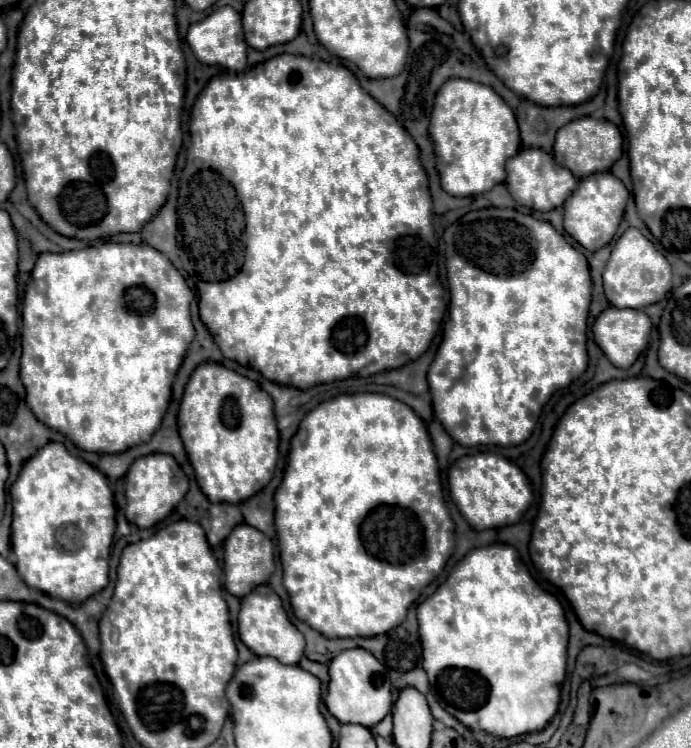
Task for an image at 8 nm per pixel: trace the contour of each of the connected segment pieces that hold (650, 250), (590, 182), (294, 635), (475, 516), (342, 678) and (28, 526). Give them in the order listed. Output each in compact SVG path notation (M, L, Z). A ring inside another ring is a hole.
M630 227L616 241L610 259L606 263L606 269L602 273L602 281L604 281L604 295L614 307L642 309L646 305L658 303L670 291L672 269L666 257L654 247L654 243L646 239L638 229Z
M610 171L592 173L580 179L580 185L576 187L576 191L572 191L568 203L564 203L564 229L584 249L598 251L612 241L620 225L620 219L624 215L626 201L628 201L628 189L618 177L614 177Z
M260 585L242 599L238 615L238 633L242 643L256 655L270 655L284 665L296 665L304 653L304 635L292 625L282 599L268 587Z
M494 453L466 455L456 463L452 463L448 471L448 487L450 487L450 497L460 509L460 513L478 531L518 523L532 499L528 479L520 471L520 467L504 459L502 455Z
M360 647L342 651L330 661L328 675L330 681L328 681L328 693L324 697L324 705L340 723L358 723L370 729L390 713L392 685L388 679L388 671L370 651L364 651Z
M48 441L34 457L30 457L14 485L10 487L14 501L14 519L12 519L12 553L16 557L16 569L28 587L38 589L50 597L62 599L72 607L80 607L88 597L98 593L108 585L108 549L114 535L114 496L106 477L100 475L90 463L70 455L62 443ZM72 525L78 535L78 541L62 541L62 529Z

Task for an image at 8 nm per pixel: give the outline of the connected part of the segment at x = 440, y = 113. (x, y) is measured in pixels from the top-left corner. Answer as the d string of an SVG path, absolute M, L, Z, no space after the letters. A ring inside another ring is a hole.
M448 79L436 93L428 135L438 157L436 171L446 193L470 197L490 191L504 181L504 163L520 149L518 123L512 109L488 85L468 79Z

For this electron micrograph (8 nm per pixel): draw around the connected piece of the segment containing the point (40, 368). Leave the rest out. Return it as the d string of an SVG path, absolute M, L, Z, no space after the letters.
M104 243L100 247L86 247L80 251L66 251L66 253L42 253L32 269L32 281L28 283L24 295L24 309L22 309L22 359L20 359L20 379L26 389L26 405L32 413L48 425L50 429L60 431L72 443L84 451L94 453L122 453L130 447L150 441L152 433L160 427L162 417L168 409L170 395L172 395L172 381L174 375L186 355L188 345L194 339L194 327L190 321L190 301L192 291L188 289L182 275L174 269L174 265L154 247L150 245L116 245Z

